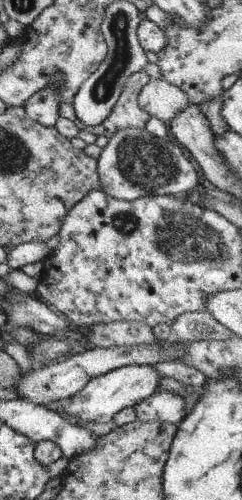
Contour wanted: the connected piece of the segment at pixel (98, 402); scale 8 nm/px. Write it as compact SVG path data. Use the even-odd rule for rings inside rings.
M128 365L111 370L106 374L92 378L88 384L76 392L74 396L65 399L62 408L68 416L78 418L82 422L94 422L102 416L114 416L123 408L133 407L137 402L148 398L156 392L160 376L153 365Z

